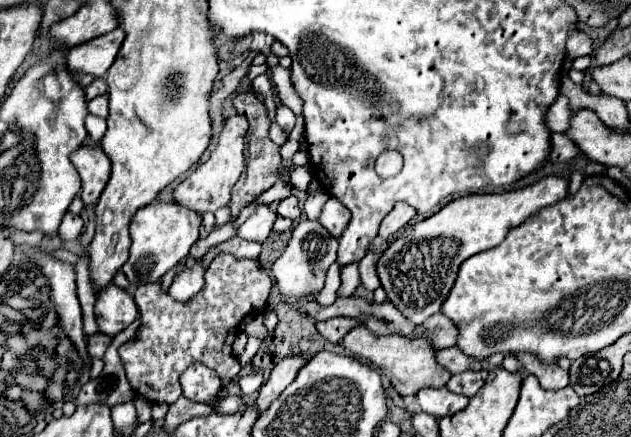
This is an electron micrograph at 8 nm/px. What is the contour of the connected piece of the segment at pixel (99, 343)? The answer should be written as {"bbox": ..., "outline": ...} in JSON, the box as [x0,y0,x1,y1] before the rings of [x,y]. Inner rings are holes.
{"bbox":[88,334,114,357],"outline":[[[96,334],[89,337],[88,353],[90,357],[103,357],[114,336]]]}

